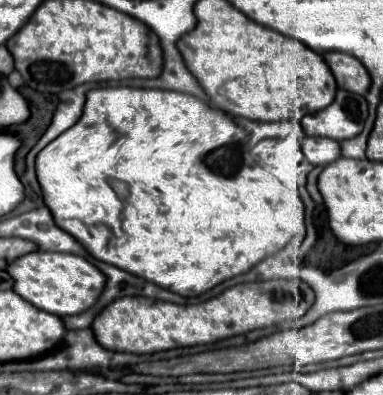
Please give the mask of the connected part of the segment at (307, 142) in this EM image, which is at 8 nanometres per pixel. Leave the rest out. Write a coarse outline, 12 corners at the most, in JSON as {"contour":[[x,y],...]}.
{"contour":[[330,138],[302,140],[302,152],[312,166],[340,158],[340,144]]}

